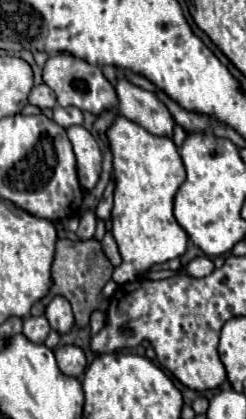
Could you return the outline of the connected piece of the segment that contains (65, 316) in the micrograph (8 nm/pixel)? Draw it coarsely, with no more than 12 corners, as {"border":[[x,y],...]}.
{"border":[[55,296],[45,316],[53,330],[65,334],[73,326],[71,302]]}

